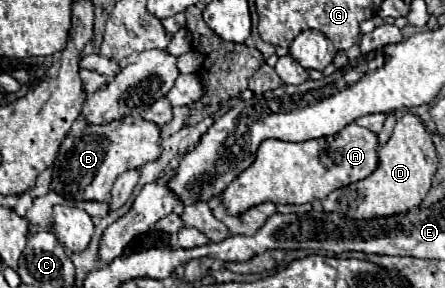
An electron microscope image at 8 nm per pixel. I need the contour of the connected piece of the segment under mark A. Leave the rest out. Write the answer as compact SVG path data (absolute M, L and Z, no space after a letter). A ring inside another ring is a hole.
M355 122L345 126L335 136L307 140L307 142L283 142L265 140L259 146L255 162L241 172L219 196L227 214L239 216L249 208L273 202L273 204L307 204L323 200L337 188L345 188L353 182L367 178L377 168L377 136Z

